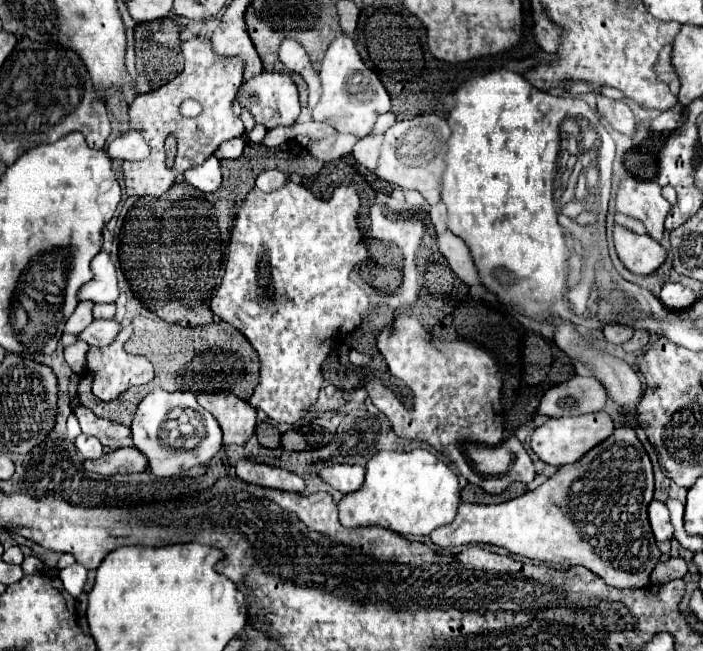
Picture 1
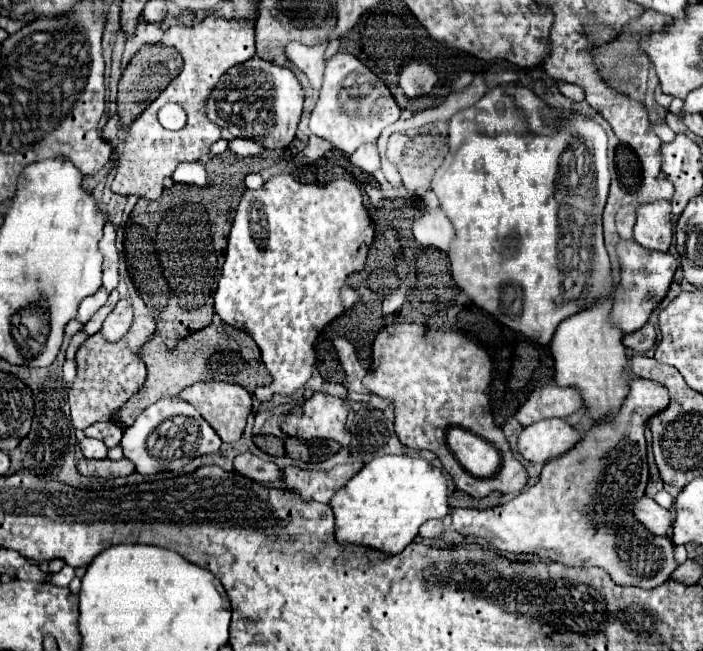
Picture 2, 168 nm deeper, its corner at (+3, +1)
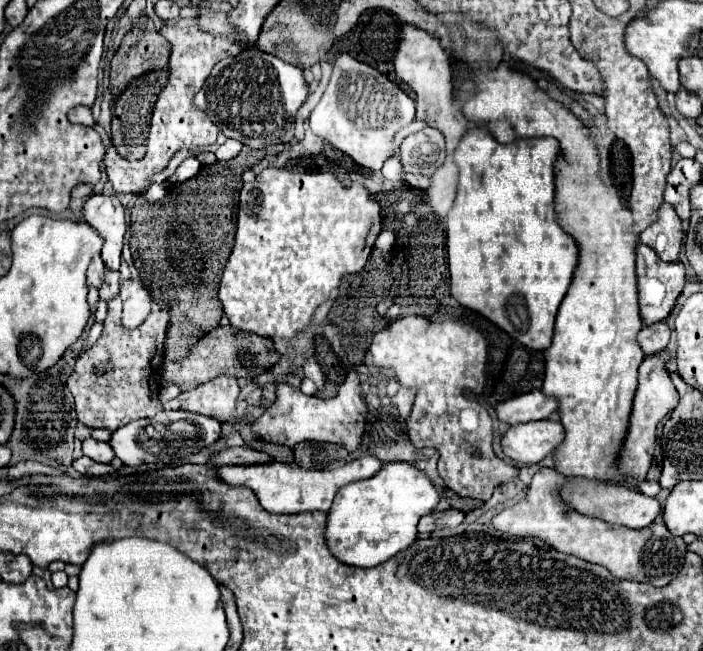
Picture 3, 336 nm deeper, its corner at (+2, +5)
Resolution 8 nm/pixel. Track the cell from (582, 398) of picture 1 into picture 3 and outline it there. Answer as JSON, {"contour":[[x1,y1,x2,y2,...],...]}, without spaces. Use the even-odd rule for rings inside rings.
{"contour":[[533,390,523,396,509,398,495,406,497,418,511,426,549,418,555,410,557,410,557,400,551,396,545,396,541,390]]}

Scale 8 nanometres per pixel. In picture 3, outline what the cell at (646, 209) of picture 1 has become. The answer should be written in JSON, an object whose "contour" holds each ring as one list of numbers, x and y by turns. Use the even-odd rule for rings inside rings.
{"contour":[[663,204,659,208,657,222,643,230,641,242,653,248,663,262,679,260,679,250,683,244,683,226,677,212,669,204]]}

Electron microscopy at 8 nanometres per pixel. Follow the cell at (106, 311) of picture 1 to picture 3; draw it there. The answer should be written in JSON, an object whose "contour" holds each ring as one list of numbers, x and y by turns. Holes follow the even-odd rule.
{"contour":[[105,268,105,274,103,274,103,282,99,286,99,296,103,300,109,300,113,296,119,294,119,272,115,270,107,270]]}

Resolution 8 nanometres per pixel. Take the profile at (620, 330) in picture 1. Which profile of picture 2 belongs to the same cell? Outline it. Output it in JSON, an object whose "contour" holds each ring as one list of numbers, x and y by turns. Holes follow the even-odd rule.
{"contour":[[618,240,616,254,622,270,622,282,620,282,622,296,614,298,610,322,616,324,616,328,622,330,624,334,630,334,646,324,650,312,664,298,676,270,676,260,668,252,650,252,648,248,638,246,636,240]]}

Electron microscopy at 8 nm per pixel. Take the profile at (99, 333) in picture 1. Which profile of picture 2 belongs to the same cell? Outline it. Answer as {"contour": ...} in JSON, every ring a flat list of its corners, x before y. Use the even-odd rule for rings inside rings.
{"contour":[[120,300,110,312,110,316,104,320,100,332,102,336,106,336,106,340,116,342,128,332,130,324,132,324,132,306,126,300]]}

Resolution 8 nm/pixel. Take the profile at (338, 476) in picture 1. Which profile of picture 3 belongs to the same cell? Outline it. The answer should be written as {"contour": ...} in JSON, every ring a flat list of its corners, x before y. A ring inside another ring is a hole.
{"contour":[[363,456,363,458,353,460,341,468,335,468,335,470,303,470,299,466,279,464,279,462,251,464,251,466,221,466,217,470,219,470,219,478,225,484,251,488,267,512,271,512,271,514,299,514,299,512,313,512,313,510,327,512,341,486,375,476,375,472,379,472,379,466,383,466,383,462,379,458]]}

